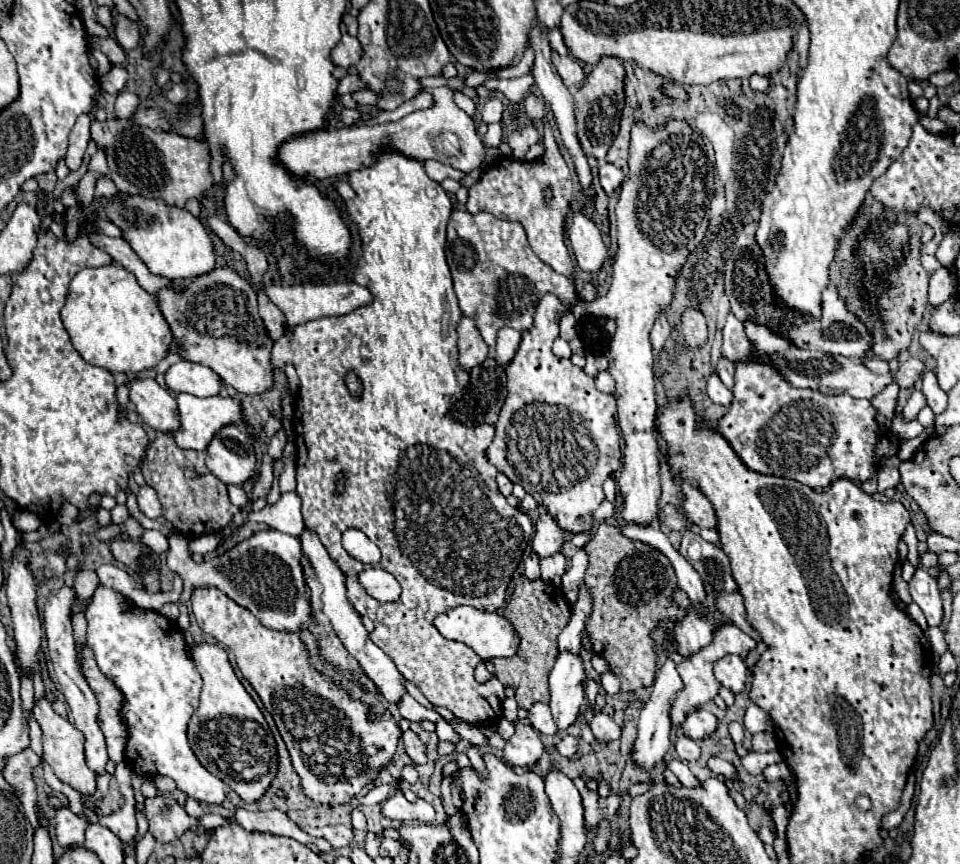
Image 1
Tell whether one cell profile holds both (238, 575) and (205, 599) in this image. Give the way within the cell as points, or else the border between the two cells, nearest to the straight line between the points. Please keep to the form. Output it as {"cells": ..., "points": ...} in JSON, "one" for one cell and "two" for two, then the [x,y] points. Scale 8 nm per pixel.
{"cells":"two","points":[[190,599],[193,591],[200,590],[203,587],[216,587],[219,591],[225,593],[229,599],[233,599],[237,605],[242,607]]}

